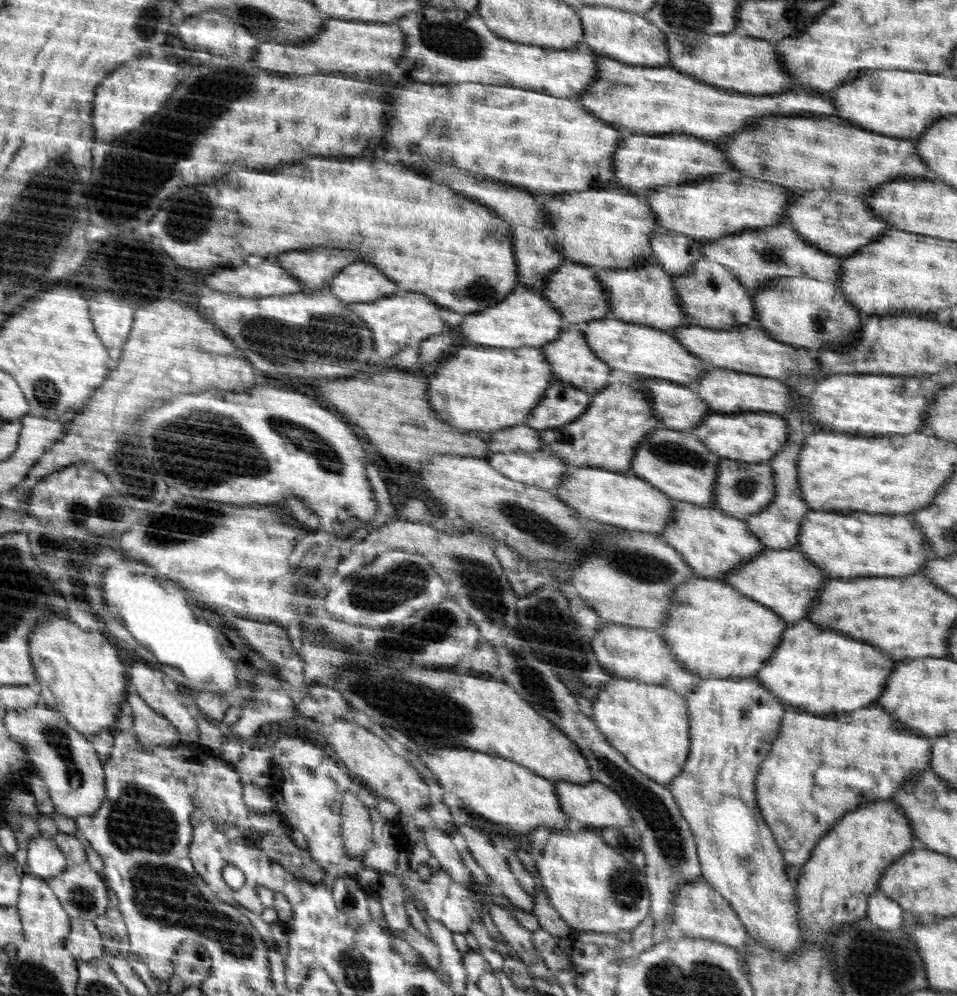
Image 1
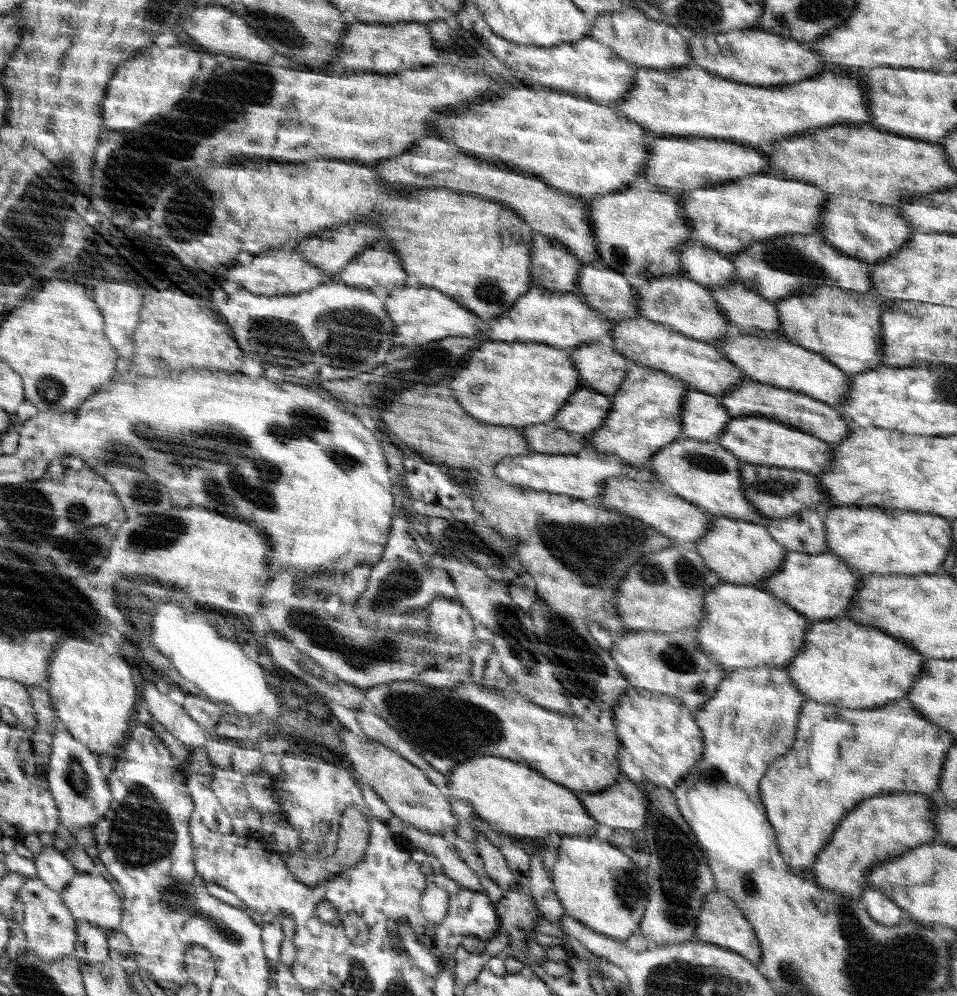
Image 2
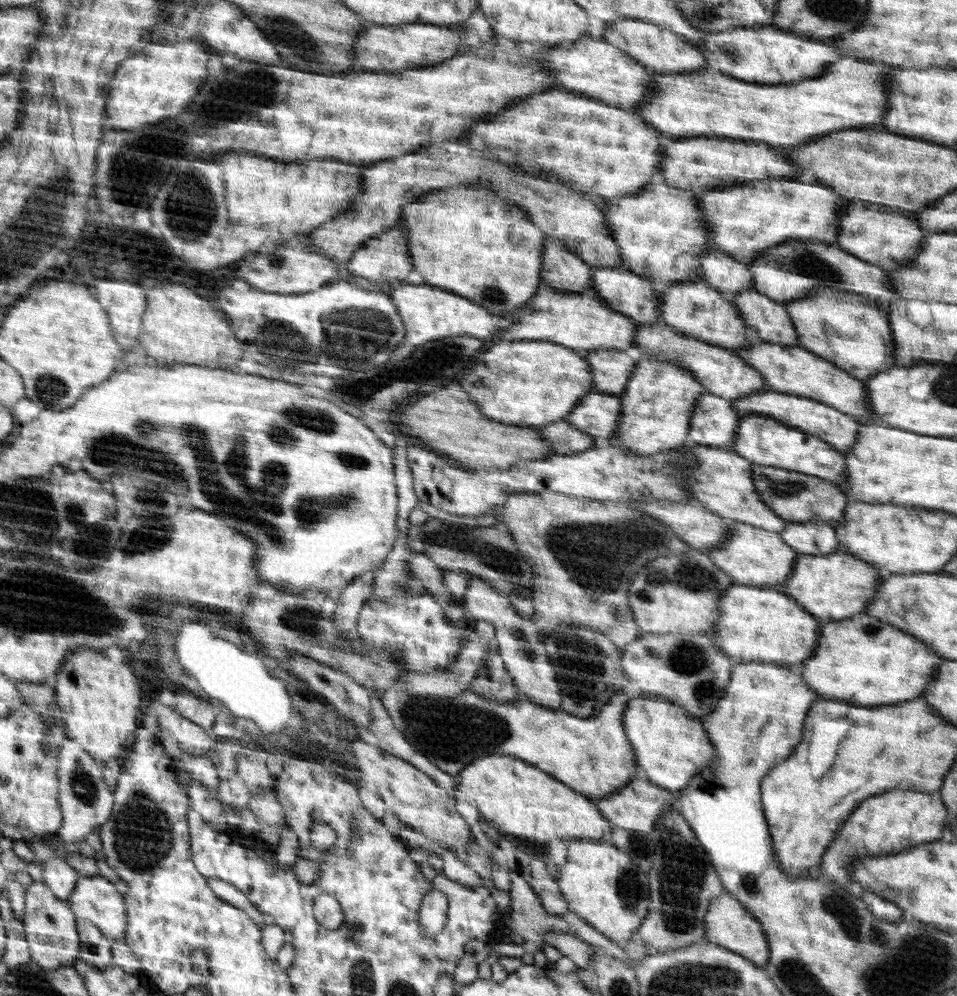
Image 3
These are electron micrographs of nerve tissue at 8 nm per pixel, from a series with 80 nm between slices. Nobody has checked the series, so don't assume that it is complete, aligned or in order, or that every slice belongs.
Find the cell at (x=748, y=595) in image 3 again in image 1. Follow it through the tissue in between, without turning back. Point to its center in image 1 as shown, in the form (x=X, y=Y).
(x=717, y=632)

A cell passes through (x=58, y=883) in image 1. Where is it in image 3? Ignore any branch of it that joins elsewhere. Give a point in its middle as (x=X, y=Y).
(x=96, y=900)

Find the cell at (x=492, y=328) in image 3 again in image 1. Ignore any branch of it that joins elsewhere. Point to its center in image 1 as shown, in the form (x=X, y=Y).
(x=397, y=321)

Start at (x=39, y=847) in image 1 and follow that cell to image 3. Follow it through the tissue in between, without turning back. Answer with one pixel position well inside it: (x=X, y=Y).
(x=62, y=879)

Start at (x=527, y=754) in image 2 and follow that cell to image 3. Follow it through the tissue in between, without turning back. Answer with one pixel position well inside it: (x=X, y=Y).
(x=594, y=756)

